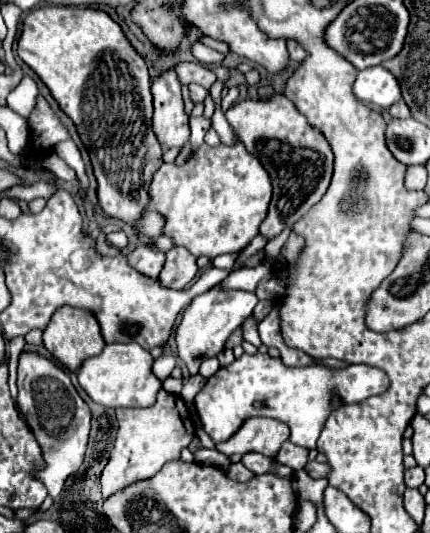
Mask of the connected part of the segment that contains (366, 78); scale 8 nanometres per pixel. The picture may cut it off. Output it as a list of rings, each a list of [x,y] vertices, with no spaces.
[[[380,65],[366,71],[358,71],[352,89],[362,103],[370,103],[382,109],[388,109],[390,105],[402,99],[396,77]]]

